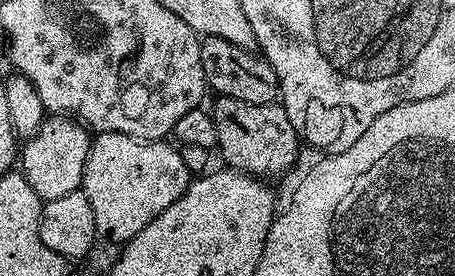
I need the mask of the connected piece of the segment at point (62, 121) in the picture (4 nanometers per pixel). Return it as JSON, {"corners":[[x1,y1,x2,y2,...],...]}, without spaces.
{"corners":[[64,114,46,118,37,133,28,137,19,148,19,170,25,180,31,182,33,194,44,202,78,191,85,173,90,143,91,136,86,125]]}

